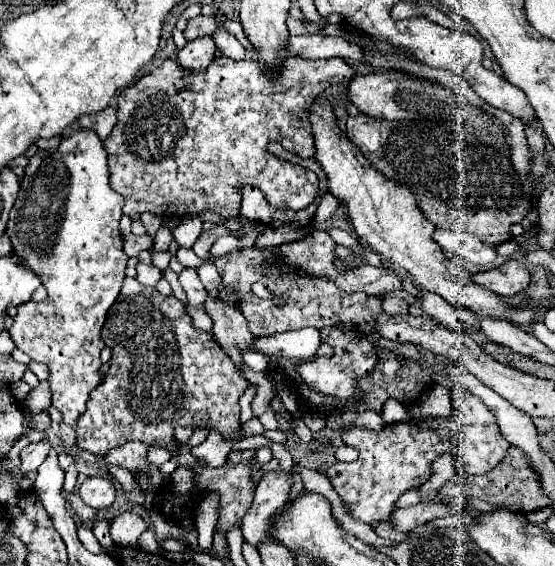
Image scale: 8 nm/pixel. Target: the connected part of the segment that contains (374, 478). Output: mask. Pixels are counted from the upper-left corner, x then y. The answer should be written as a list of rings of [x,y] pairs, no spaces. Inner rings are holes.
[[[455,386],[453,390],[453,416],[451,418],[431,418],[431,420],[415,420],[415,424],[391,424],[385,426],[381,432],[353,428],[343,432],[343,440],[349,446],[355,446],[359,450],[359,457],[349,464],[335,464],[327,470],[327,476],[331,480],[334,490],[347,504],[349,514],[355,520],[361,520],[365,524],[377,524],[391,516],[391,510],[395,508],[395,502],[401,494],[405,494],[409,488],[421,486],[429,478],[429,466],[431,462],[445,452],[453,452],[457,456],[457,470],[463,470],[467,474],[485,474],[493,466],[497,466],[505,454],[507,454],[507,440],[499,432],[499,426],[495,422],[495,414],[483,404],[481,398],[475,398],[469,394],[469,390]]]

